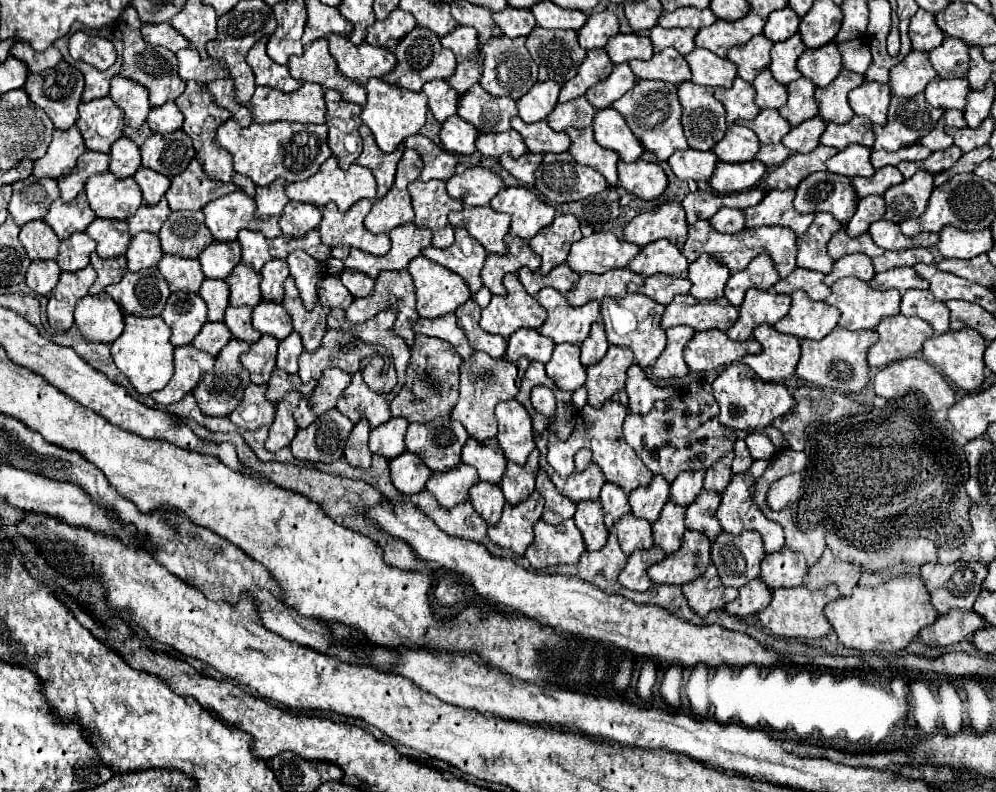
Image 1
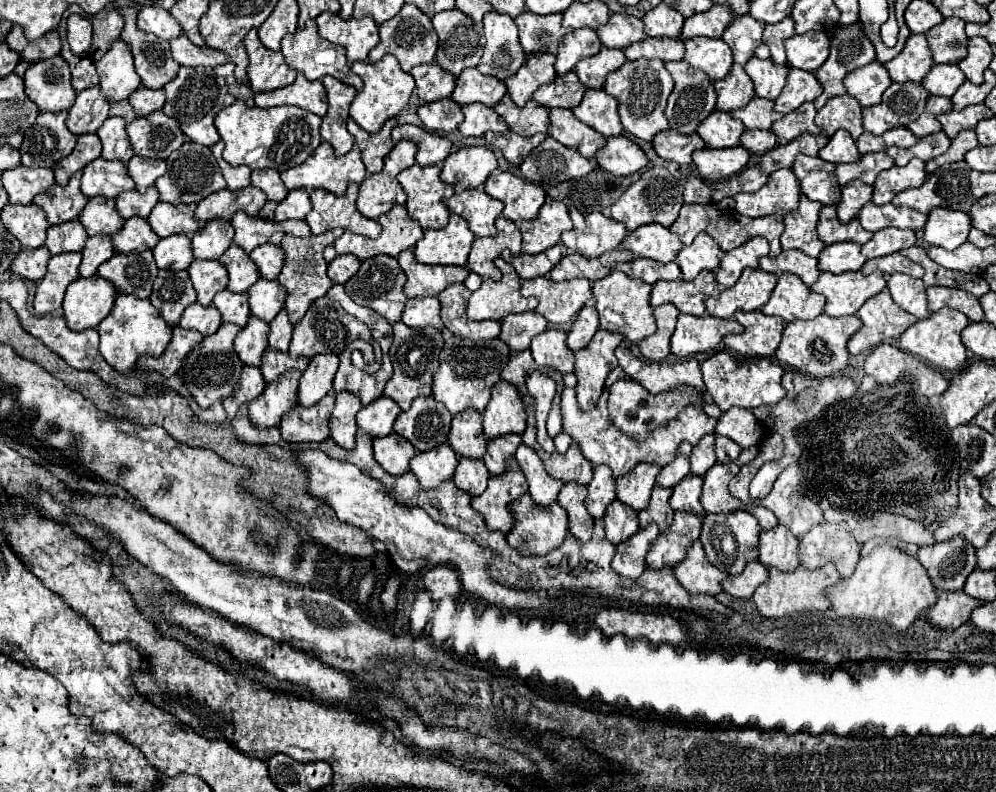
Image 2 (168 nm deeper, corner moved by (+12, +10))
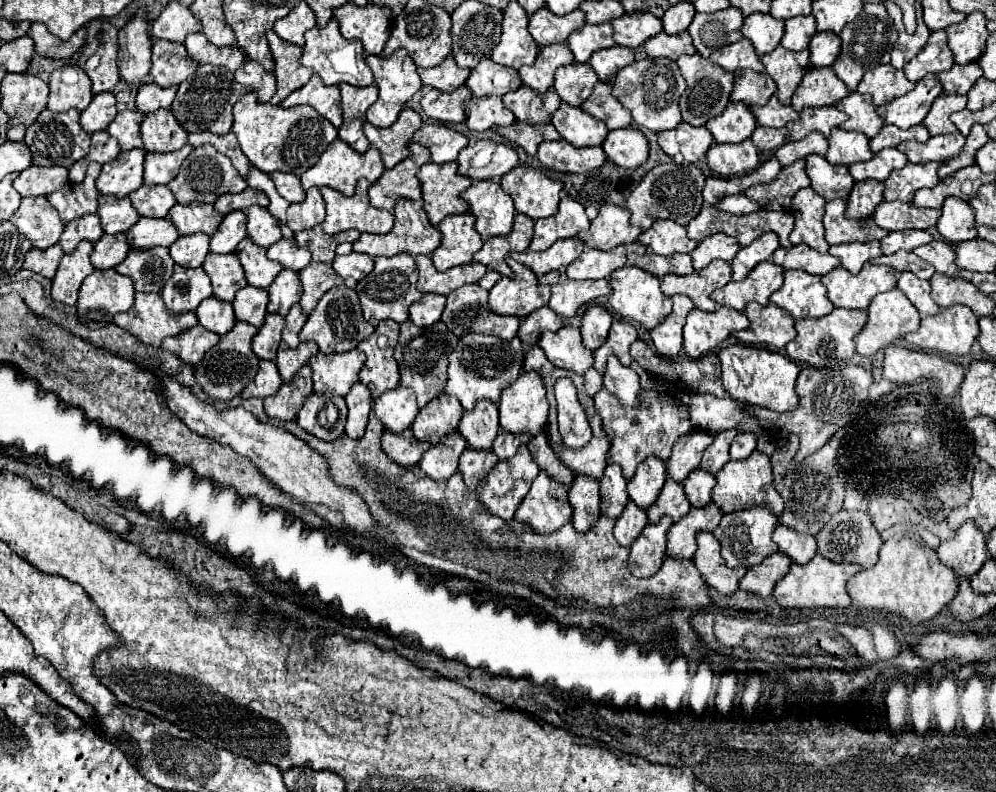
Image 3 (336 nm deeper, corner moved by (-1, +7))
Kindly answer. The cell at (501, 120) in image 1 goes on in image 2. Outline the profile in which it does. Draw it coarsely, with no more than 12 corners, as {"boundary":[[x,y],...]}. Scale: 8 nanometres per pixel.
{"boundary":[[477,68],[463,70],[451,98],[495,106],[507,86]]}

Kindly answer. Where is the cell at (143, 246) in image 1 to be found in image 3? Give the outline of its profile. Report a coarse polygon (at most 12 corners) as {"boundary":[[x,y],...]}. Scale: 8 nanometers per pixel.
{"boundary":[[140,217],[126,233],[132,249],[168,247],[180,235],[172,221]]}

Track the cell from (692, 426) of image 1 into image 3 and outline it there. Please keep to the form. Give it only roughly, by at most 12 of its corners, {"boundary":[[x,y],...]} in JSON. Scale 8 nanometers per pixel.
{"boundary":[[610,355],[604,387],[624,407],[640,401],[638,375]]}

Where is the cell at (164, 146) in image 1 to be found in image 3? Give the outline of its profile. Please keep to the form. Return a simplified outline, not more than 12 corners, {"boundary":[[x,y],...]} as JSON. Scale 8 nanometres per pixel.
{"boundary":[[170,109],[142,121],[144,149],[178,151],[188,133]]}

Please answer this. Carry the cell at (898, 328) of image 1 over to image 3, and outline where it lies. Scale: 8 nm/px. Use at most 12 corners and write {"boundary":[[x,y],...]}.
{"boundary":[[900,289],[876,295],[856,353],[874,355],[920,327]]}

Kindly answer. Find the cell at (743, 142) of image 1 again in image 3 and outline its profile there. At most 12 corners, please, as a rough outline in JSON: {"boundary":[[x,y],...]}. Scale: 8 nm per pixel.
{"boundary":[[728,103],[706,129],[716,143],[738,145],[756,121],[744,103]]}

